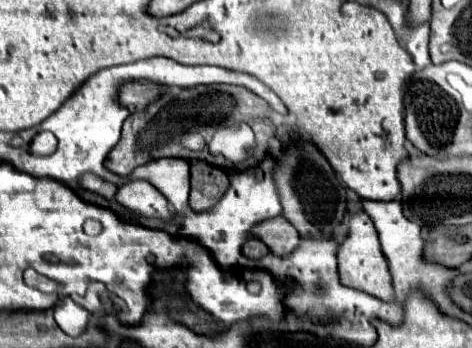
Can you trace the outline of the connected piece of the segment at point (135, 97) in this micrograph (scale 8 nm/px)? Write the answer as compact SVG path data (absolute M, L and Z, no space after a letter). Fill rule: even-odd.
M124 82L120 86L120 106L124 108L144 108L164 94L164 86L154 86L154 82Z

